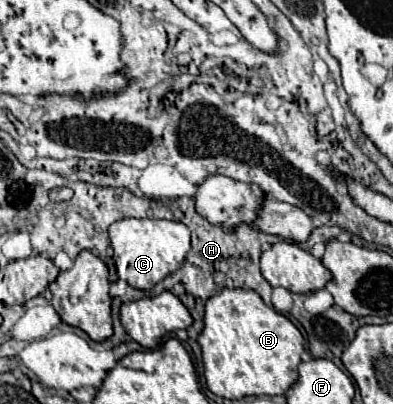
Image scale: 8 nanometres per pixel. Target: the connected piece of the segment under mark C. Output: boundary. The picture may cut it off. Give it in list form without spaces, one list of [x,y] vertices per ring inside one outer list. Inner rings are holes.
[[[119,219],[109,227],[111,247],[115,251],[117,275],[135,289],[151,289],[155,283],[177,271],[191,249],[187,225],[161,219]]]

